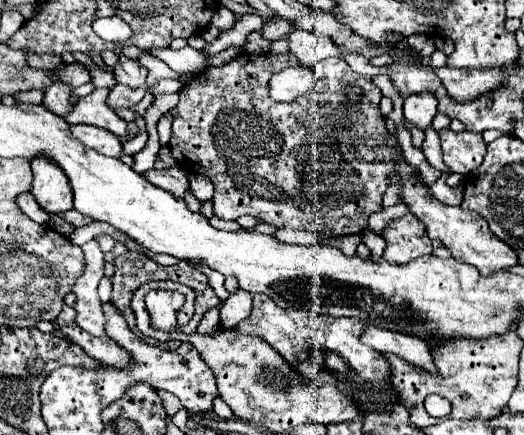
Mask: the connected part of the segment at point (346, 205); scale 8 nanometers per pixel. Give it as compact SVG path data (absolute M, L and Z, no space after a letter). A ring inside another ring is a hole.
M291 53L285 55L239 55L233 61L221 65L221 67L207 67L205 71L197 73L191 83L183 85L181 99L179 99L179 113L173 117L173 137L171 137L171 153L175 159L179 159L179 151L183 155L183 167L189 167L193 173L201 173L205 177L209 177L215 185L215 197L213 197L213 213L221 219L237 219L241 215L253 215L257 217L261 223L269 223L275 227L283 227L283 229L299 229L299 231L325 231L323 237L331 237L331 235L349 235L349 233L361 233L367 227L367 219L371 213L381 211L383 209L383 193L387 189L387 177L391 175L391 171L395 171L399 157L403 157L401 145L397 141L397 135L389 133L383 121L383 115L379 111L379 101L381 101L381 89L377 85L373 85L369 79L363 81L363 89L365 89L365 101L355 105L349 103L347 99L341 97L341 93L333 93L333 91L311 91L305 95L305 103L301 101L293 101L293 103L277 103L271 97L267 97L267 81L273 73L285 69L285 67L295 67L299 65L297 59ZM375 149L381 149L379 159L373 161L365 161L359 155L375 155Z

